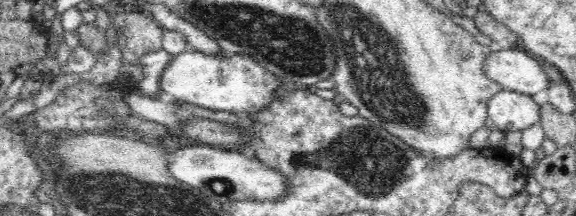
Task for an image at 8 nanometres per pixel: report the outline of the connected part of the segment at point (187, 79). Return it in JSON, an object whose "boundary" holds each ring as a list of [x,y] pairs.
{"boundary":[[[192,49],[179,53],[164,68],[159,78],[161,93],[180,102],[192,103],[214,111],[228,113],[256,113],[265,108],[280,87],[278,78],[262,67],[253,57],[234,53],[206,55]]]}

